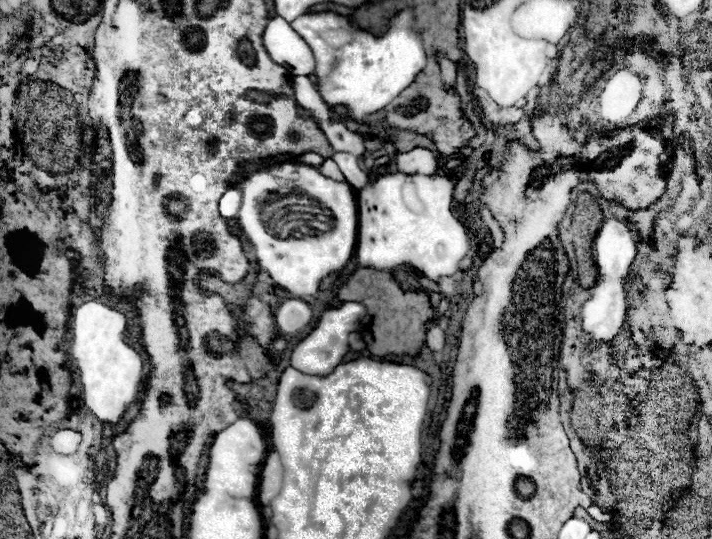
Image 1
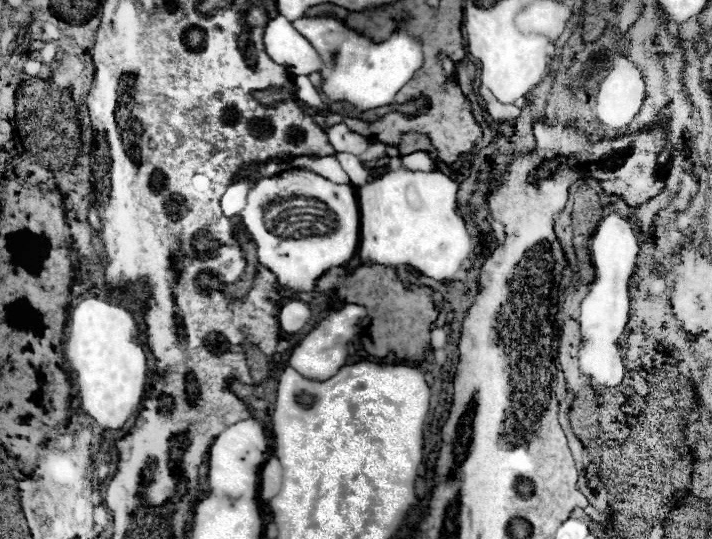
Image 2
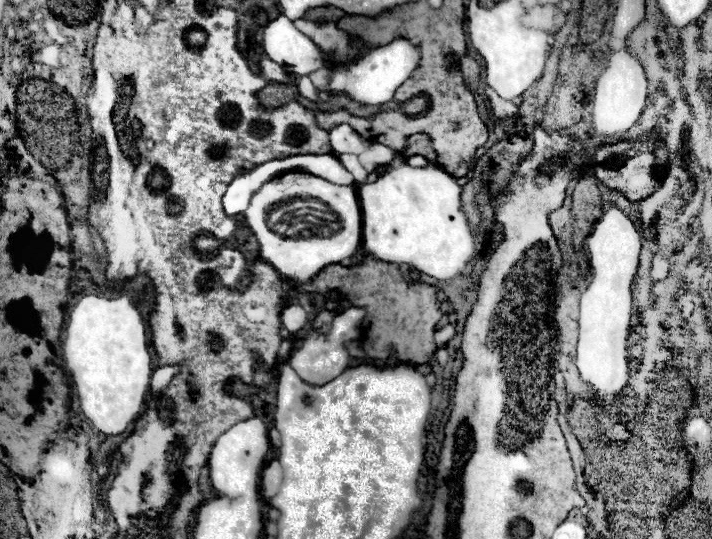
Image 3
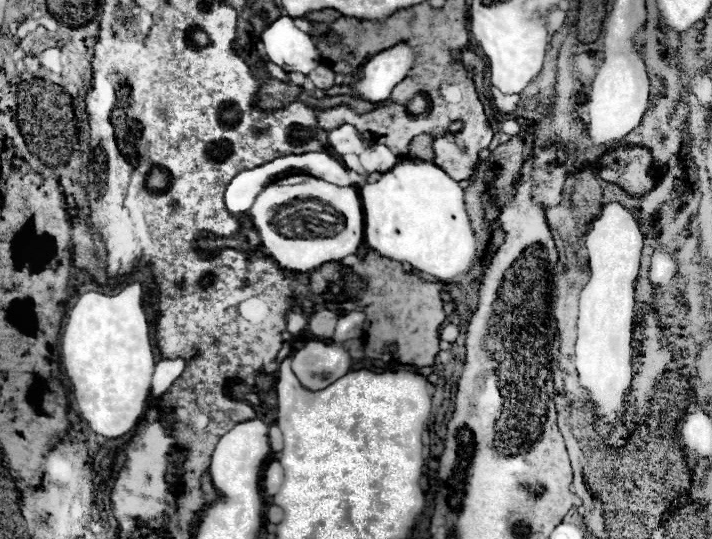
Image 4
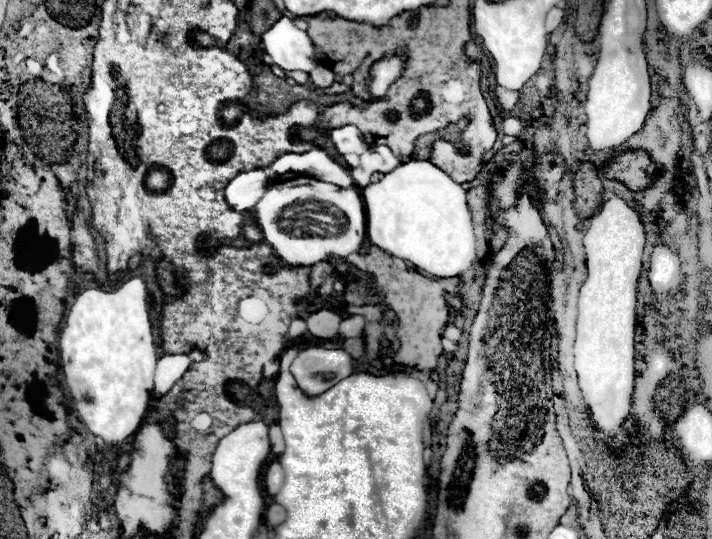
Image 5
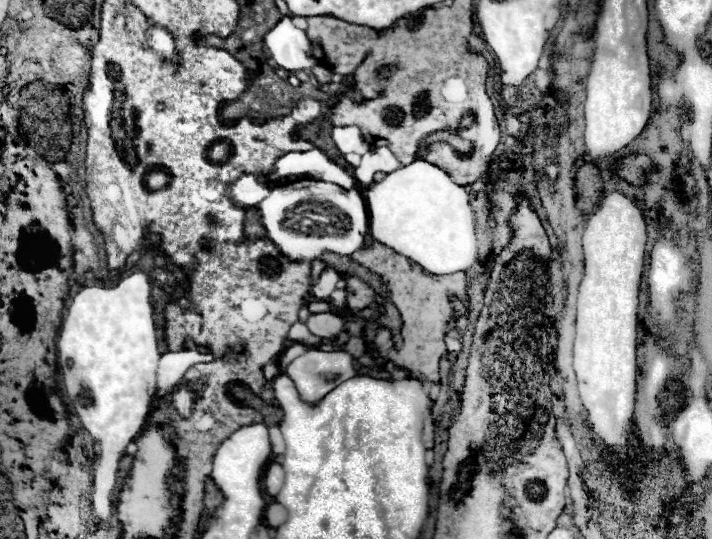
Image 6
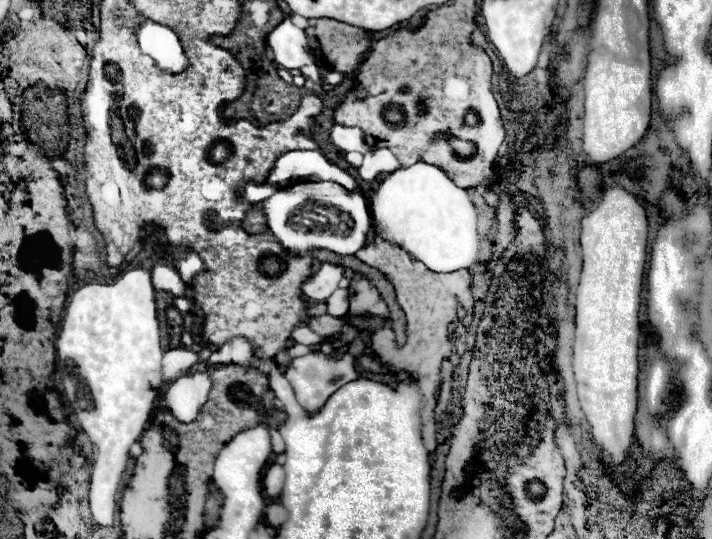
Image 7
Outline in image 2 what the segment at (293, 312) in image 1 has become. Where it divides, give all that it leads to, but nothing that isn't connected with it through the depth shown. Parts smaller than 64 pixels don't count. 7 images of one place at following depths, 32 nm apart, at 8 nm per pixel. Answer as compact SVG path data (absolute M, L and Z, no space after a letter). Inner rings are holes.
M290 300L290 302L282 304L280 314L278 314L278 320L280 320L282 332L286 336L292 336L292 334L300 332L310 322L310 310L302 302Z

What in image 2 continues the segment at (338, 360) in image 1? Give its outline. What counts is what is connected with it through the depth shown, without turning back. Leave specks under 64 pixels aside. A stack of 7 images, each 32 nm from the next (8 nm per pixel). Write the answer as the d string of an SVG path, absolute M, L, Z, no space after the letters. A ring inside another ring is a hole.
M346 304L342 310L330 310L328 318L314 328L310 334L306 334L300 344L292 350L290 354L290 366L302 374L304 378L310 380L328 380L332 378L342 366L346 366L348 362L348 342L360 334L360 322L366 316L366 308L364 306L354 306L354 304Z

